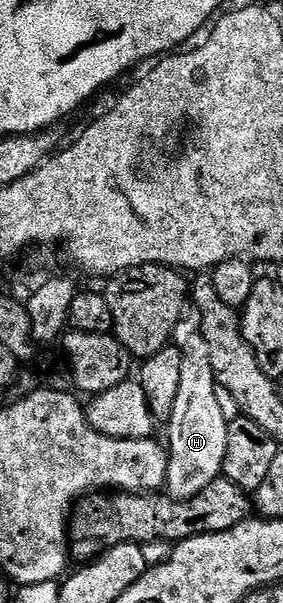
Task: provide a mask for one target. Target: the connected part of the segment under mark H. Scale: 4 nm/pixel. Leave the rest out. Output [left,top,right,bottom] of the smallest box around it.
[165,311,229,500]

